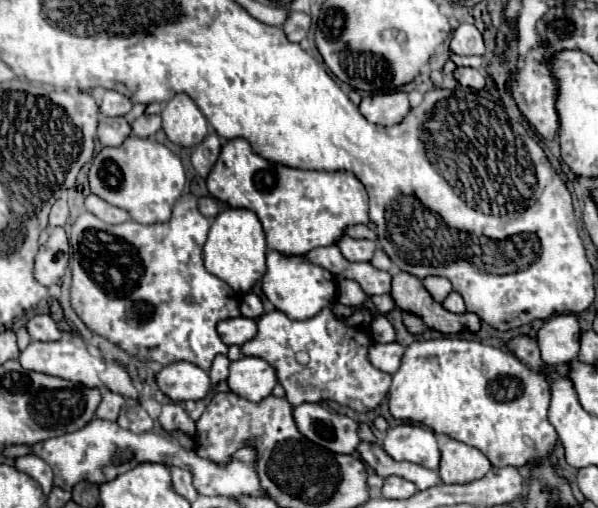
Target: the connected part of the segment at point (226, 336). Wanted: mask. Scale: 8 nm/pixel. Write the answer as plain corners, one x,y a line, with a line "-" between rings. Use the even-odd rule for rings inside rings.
235,317
235,319
227,319
227,321
219,321
217,333
225,345
243,345
245,341
255,337
257,325
253,319

